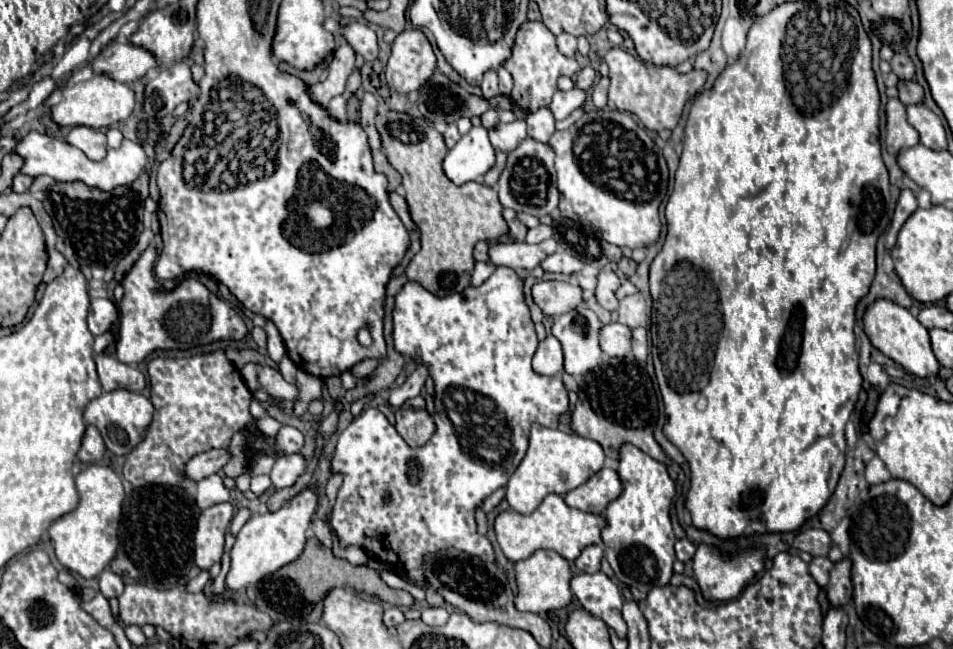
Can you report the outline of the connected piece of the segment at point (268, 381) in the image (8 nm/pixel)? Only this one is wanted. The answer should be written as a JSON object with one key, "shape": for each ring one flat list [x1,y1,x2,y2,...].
{"shape":[[268,365,260,369,258,381,260,381,260,387,266,389,272,397,278,397,278,399,284,399,284,401,288,401,288,399,292,401,298,395,298,387,286,383,282,373,272,369,272,367,268,367]]}

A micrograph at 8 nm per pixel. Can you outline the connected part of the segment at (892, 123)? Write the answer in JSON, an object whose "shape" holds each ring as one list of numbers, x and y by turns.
{"shape":[[888,99,886,103,886,149,896,155,900,149,916,145,918,133,906,121,906,107,898,99]]}

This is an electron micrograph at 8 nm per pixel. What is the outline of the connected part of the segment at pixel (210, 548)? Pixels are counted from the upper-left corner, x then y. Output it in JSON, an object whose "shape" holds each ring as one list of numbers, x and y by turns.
{"shape":[[216,503,200,513,194,535,196,565,200,569,210,569,216,561,220,561,224,549,224,533,232,521,232,515,234,511,230,503]]}

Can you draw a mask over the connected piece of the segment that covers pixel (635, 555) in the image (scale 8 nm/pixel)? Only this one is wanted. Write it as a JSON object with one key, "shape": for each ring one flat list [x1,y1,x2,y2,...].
{"shape":[[624,443,620,449,618,475,622,481,622,493,608,503,606,527,602,529,606,559,620,583,648,593,656,585,670,583,672,563,676,561,674,531,670,523,670,503,676,493,674,481,664,463,652,459,630,443]]}

